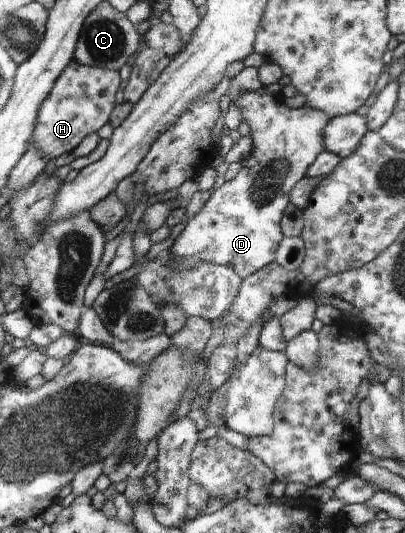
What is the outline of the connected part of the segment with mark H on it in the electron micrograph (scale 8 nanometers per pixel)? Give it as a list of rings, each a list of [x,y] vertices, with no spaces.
[[[73,60],[41,106],[31,144],[37,145],[48,160],[65,152],[73,152],[88,134],[96,133],[103,124],[110,122],[111,112],[116,108],[115,96],[119,84],[121,84],[119,72],[90,67]]]

